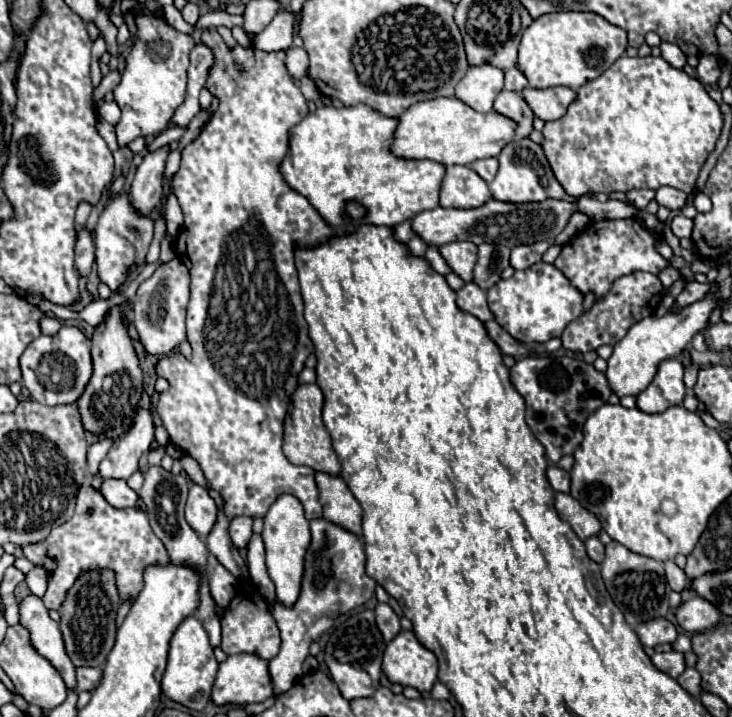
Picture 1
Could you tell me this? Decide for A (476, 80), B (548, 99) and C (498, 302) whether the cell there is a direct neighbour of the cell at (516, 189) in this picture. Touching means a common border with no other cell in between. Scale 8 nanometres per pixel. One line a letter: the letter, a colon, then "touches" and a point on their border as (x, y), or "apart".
A: apart
B: apart
C: apart

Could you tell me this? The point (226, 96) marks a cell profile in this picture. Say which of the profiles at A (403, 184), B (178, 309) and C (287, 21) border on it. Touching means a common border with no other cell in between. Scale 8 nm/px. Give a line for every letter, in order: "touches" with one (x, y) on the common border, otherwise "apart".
A: touches (296, 190)
B: touches (188, 294)
C: touches (267, 51)

